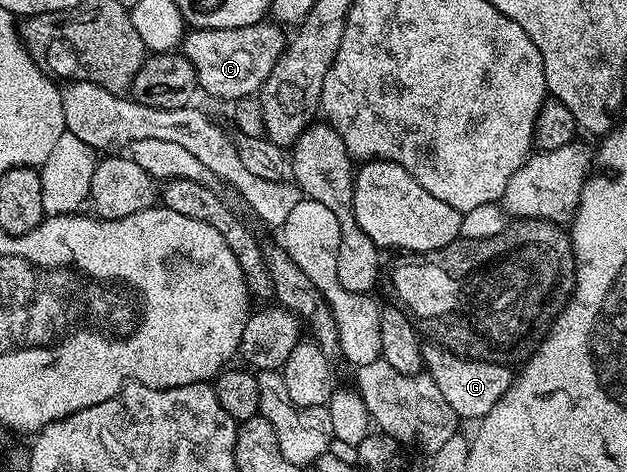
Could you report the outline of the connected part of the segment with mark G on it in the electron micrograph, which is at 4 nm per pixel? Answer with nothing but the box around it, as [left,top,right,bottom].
[422,344,513,420]

